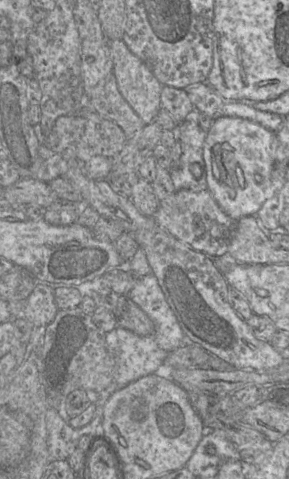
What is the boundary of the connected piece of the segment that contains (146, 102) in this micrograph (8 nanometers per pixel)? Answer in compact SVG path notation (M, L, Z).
M122 40L109 42L112 74L121 95L145 124L154 122L161 109L163 85Z

